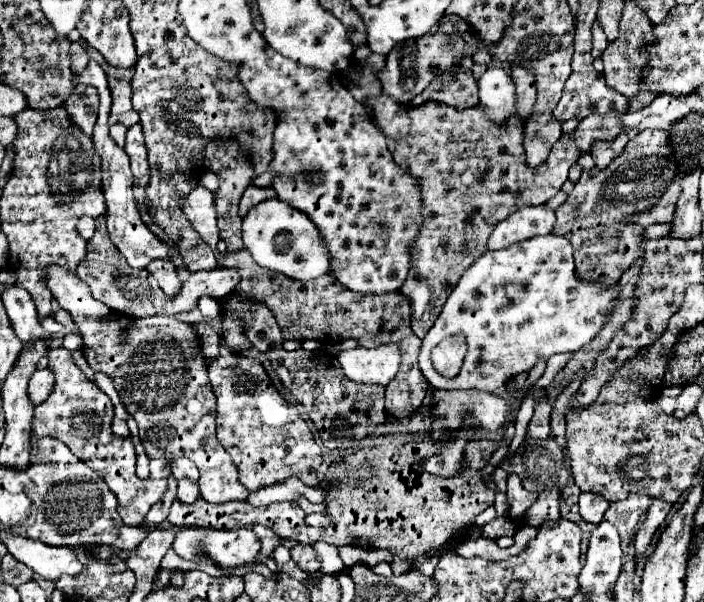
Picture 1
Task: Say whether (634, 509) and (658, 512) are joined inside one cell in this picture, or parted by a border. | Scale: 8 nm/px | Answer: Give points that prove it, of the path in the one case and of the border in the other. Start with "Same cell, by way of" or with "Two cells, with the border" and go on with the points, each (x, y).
Two cells, with the border (635, 550), (635, 538), (644, 522), (651, 498)

